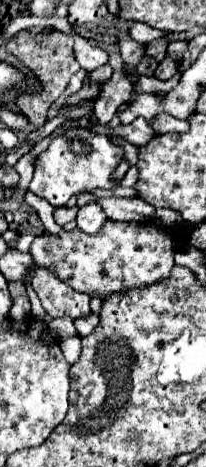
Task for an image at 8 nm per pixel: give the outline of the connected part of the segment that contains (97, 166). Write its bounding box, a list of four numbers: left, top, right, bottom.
[28,125,124,207]

